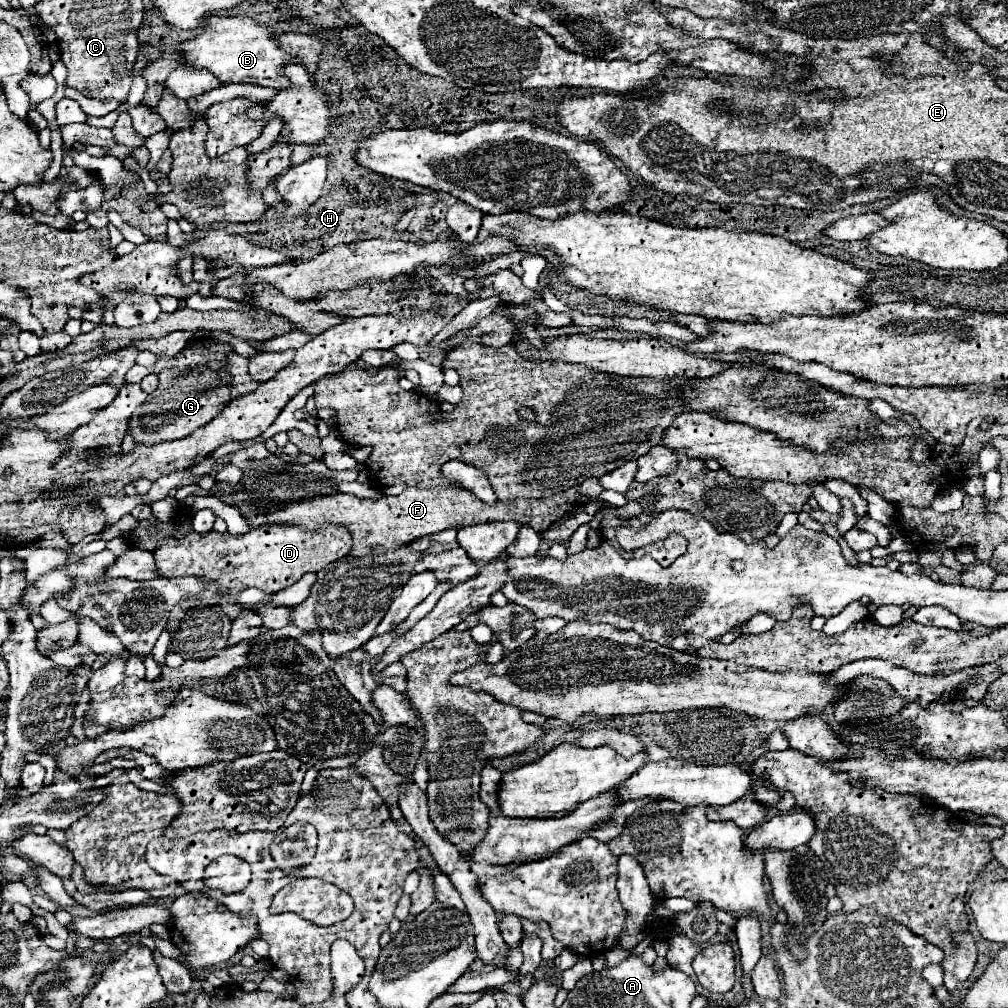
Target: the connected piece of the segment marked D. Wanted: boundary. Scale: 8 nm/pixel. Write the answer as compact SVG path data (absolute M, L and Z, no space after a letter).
M261 525L253 527L241 537L231 537L229 533L205 533L199 535L191 531L183 539L165 537L153 551L159 573L163 577L197 575L207 581L217 581L221 591L229 591L231 597L221 601L223 611L235 617L239 609L231 601L239 591L247 587L257 587L265 593L277 593L293 585L305 573L317 573L331 561L347 555L353 545L353 535L343 525L321 525L315 531L301 529L297 525Z

